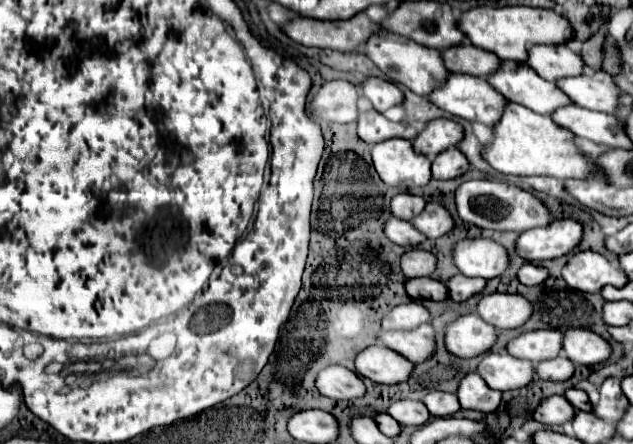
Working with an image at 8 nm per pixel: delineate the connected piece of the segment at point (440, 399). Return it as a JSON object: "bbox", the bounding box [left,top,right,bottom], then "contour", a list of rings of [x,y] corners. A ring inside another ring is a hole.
{"bbox":[423,391,459,417],"contour":[[[429,391],[423,397],[423,403],[427,405],[427,409],[433,417],[449,417],[455,411],[459,411],[459,401],[457,401],[457,395],[453,395],[453,393]]]}

